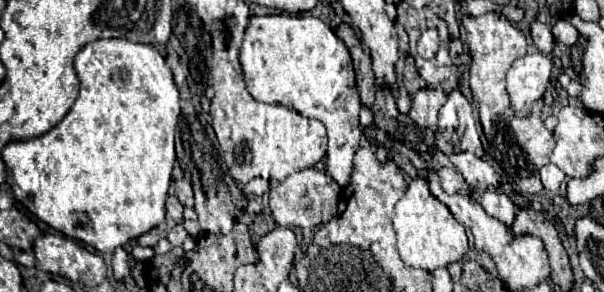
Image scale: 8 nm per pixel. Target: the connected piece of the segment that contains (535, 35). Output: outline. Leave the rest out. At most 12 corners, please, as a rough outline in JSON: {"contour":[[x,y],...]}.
{"contour":[[534,20],[530,34],[540,52],[552,52],[554,38],[546,24]]}

